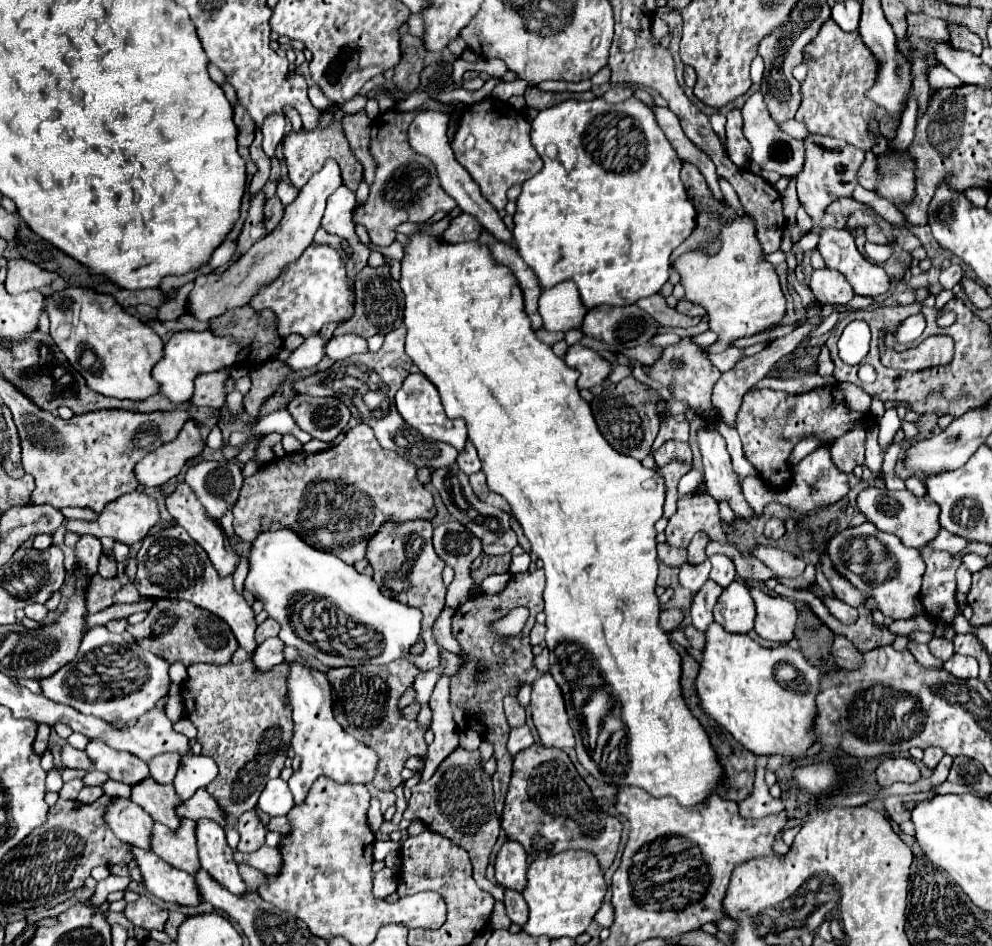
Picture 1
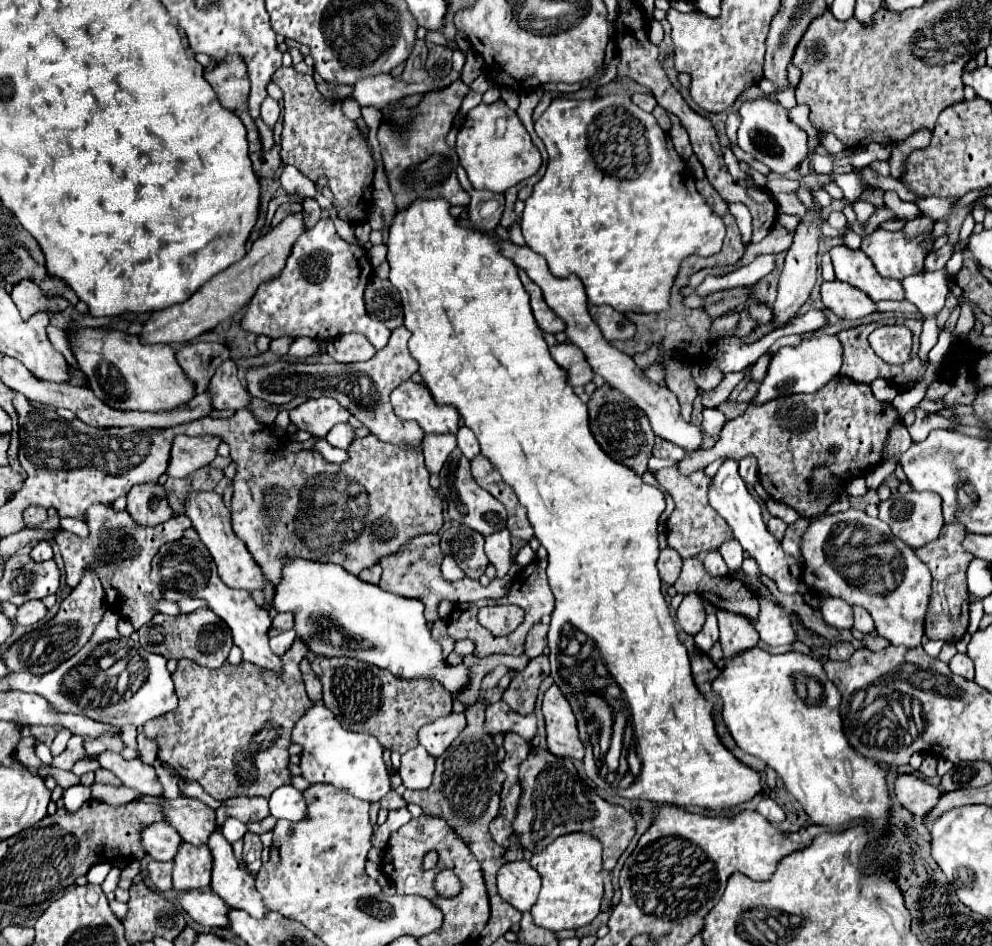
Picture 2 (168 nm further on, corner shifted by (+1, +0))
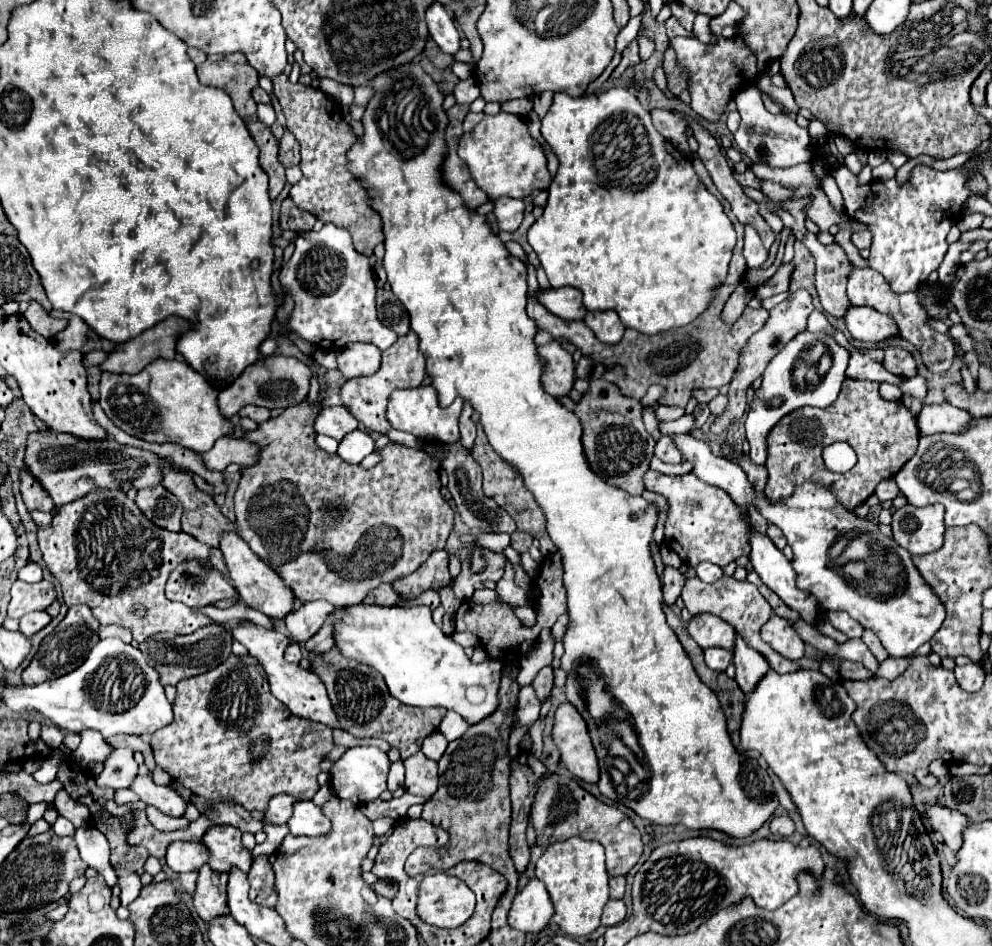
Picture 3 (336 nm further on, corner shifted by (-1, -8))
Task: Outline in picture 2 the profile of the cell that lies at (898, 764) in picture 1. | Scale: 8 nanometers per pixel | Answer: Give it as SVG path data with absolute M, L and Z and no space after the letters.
M903 774L895 782L895 798L919 818L925 818L941 796L943 792L937 786L931 786L913 774Z

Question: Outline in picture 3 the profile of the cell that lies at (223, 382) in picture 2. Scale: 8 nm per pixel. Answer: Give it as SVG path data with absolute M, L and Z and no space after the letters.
M245 406L239 410L239 416L245 416L245 418L251 418L255 422L265 422L271 414L267 408L261 408L261 406Z

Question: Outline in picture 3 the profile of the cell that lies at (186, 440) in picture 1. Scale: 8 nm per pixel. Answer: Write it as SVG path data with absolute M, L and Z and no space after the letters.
M223 436L215 442L215 446L207 452L201 454L203 464L207 466L207 470L213 472L223 472L227 468L227 464L237 462L239 466L247 466L251 464L259 454L259 448L255 448L255 444L247 442L247 440L239 440L239 438L231 438L231 436Z

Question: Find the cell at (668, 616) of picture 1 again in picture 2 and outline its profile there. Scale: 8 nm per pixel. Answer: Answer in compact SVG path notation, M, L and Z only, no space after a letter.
M687 594L677 610L677 620L679 620L679 626L687 632L687 634L697 634L703 624L705 624L705 602L701 600L701 596L697 594Z

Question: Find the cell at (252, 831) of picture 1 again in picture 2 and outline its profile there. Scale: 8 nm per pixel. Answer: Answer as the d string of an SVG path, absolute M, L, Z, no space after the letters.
M247 832L243 836L243 840L245 840L245 844L243 844L243 862L245 862L247 870L249 870L249 874L257 876L257 872L261 868L261 850L263 850L263 844L261 844L259 836L251 834L251 832Z

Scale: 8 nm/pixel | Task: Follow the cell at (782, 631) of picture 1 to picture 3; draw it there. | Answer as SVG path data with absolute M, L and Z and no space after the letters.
M771 616L767 624L761 628L761 638L781 656L789 660L797 660L803 656L803 640L795 632L795 628L781 616Z

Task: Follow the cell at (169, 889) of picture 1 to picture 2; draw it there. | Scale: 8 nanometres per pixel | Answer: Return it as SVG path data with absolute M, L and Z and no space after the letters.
M211 888L189 890L187 894L177 894L183 910L201 926L209 928L229 928L229 906L213 894Z

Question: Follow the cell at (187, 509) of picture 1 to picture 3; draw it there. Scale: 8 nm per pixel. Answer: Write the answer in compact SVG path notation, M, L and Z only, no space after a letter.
M221 532L219 550L223 552L223 560L233 586L237 588L237 592L241 594L243 602L249 608L259 610L269 618L285 618L291 612L293 592L283 584L283 580L275 574L275 570L271 570L271 566L263 564L263 560L259 560L259 556L251 552L251 548L243 538L239 538L235 532Z

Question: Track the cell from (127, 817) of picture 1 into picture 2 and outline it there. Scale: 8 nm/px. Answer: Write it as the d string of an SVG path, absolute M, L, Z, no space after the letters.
M157 822L141 830L141 842L153 860L169 862L177 854L177 848L181 846L183 838L167 822Z

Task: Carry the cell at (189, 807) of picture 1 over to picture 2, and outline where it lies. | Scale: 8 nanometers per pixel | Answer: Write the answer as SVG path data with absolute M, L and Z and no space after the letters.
M249 796L249 798L229 798L225 806L217 808L217 824L223 826L227 816L235 816L241 822L259 822L269 816L269 798Z

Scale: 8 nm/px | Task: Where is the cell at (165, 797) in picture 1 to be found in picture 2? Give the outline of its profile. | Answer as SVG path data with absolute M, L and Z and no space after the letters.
M175 798L163 806L167 822L181 834L181 838L193 846L207 844L209 836L219 830L213 820L213 810L201 800Z

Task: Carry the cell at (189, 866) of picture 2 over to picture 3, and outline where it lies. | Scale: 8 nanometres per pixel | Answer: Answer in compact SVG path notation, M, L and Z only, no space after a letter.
M207 864L199 868L197 872L197 888L193 892L193 906L197 914L207 922L219 914L229 914L227 908L227 896L225 896L225 884L227 884L227 872L215 872Z

